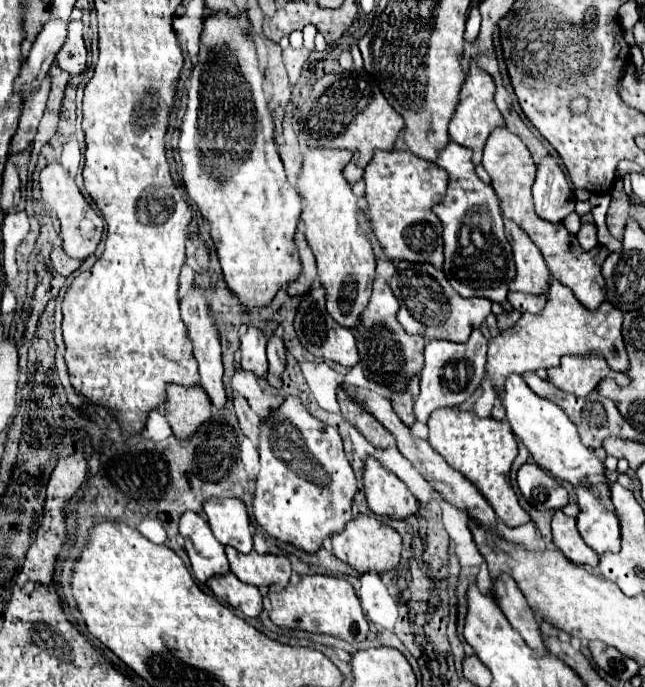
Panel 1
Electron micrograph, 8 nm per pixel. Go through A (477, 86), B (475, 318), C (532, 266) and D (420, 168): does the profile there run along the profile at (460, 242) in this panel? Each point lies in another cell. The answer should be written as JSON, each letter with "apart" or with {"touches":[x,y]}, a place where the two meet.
{"A":{"touches":[467,148]},"B":{"touches":[459,293]},"C":{"touches":[512,253]},"D":{"touches":[437,215]}}

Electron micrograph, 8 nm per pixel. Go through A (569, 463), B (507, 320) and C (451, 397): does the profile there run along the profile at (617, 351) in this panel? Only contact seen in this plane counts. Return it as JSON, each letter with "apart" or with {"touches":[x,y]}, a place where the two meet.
{"A":{"touches":[505,381]},"B":{"touches":[510,326]},"C":{"touches":[486,356]}}

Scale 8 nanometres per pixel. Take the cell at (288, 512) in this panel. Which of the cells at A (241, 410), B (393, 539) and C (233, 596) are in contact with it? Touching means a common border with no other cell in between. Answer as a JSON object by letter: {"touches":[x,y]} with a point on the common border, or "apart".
{"A":{"touches":[259,434]},"B":{"touches":[343,528]},"C":"apart"}

